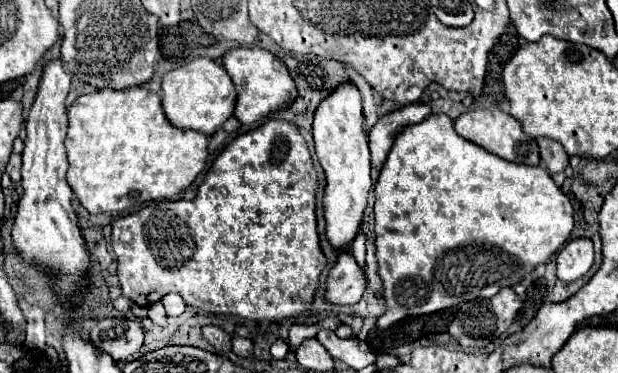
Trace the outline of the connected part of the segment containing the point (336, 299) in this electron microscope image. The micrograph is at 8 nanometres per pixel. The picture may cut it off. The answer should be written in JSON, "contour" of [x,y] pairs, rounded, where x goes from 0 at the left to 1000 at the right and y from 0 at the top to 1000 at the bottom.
{"contour":[[[553,676],[528,745],[524,799],[534,815],[576,815],[592,777],[592,740],[573,686]]]}

